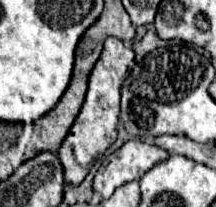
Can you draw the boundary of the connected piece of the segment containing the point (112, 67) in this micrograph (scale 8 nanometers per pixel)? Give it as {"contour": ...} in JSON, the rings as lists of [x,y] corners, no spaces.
{"contour":[[[107,37],[103,53],[95,63],[93,71],[89,73],[89,89],[87,89],[85,103],[57,153],[63,163],[65,183],[79,185],[87,177],[93,161],[101,157],[107,151],[107,147],[115,143],[120,114],[121,83],[129,74],[129,65],[136,65],[134,51],[127,49],[123,41],[115,37]]]}

